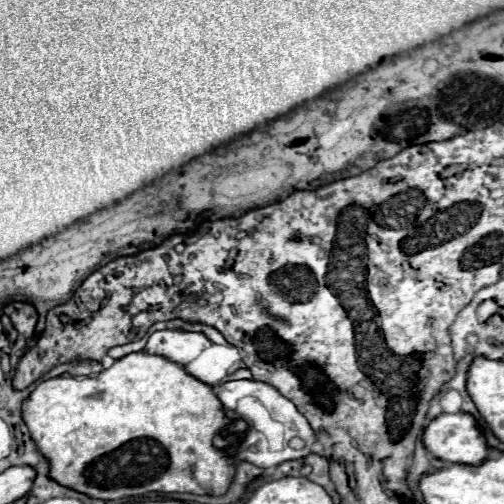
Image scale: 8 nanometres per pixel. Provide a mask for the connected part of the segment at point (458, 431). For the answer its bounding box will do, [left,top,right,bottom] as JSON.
[423,412,489,466]

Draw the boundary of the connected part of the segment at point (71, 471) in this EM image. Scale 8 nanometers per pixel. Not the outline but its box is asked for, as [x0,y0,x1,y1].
[23,352,249,500]

